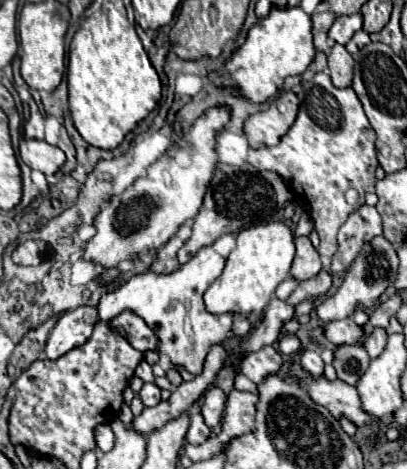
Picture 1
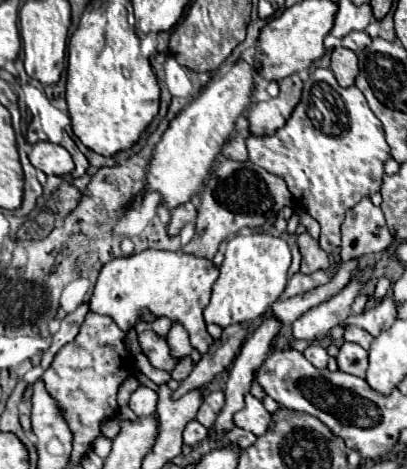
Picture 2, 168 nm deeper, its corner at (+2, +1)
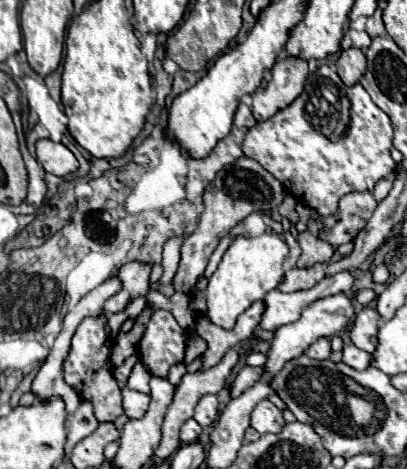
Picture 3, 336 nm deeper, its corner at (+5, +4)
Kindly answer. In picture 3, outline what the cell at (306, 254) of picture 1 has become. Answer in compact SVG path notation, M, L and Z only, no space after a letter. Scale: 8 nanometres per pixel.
M306 230L306 232L300 232L298 244L300 244L300 248L302 248L302 256L300 256L300 260L298 260L298 266L300 266L300 268L314 266L316 262L322 262L322 264L324 264L324 262L328 262L328 260L332 258L332 254L334 254L334 248L332 248L328 242L324 242L324 240L312 236L308 230Z

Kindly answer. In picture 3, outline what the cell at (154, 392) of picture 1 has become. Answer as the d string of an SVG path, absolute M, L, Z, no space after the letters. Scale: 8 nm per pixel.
M122 388L122 406L128 418L142 418L148 410L148 402L150 402L150 396L134 392L130 388Z

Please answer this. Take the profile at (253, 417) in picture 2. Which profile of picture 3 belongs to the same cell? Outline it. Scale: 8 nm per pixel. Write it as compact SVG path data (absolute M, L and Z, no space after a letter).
M262 400L252 412L252 428L256 428L260 434L266 434L266 432L278 434L284 424L286 422L282 418L282 412L270 400Z

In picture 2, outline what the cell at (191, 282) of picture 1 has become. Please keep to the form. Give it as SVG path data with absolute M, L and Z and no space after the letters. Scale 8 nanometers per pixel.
M147 249L129 257L109 261L95 283L89 299L89 309L99 315L111 317L119 329L129 331L141 321L141 311L147 309L155 317L169 317L173 323L181 323L189 333L191 347L201 355L209 351L213 337L205 329L203 309L209 301L211 287L219 277L219 267L205 257Z

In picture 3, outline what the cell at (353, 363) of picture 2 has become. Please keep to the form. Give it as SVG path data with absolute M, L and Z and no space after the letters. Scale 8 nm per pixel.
M354 344L344 346L344 358L342 358L344 364L348 364L348 366L352 366L356 370L366 370L372 364L372 360L374 360L372 354L356 348Z

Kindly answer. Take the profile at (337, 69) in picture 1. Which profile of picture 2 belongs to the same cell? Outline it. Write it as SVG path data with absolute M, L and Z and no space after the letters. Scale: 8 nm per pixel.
M335 47L331 53L331 67L335 79L341 87L349 87L355 83L357 77L357 55L351 49Z

